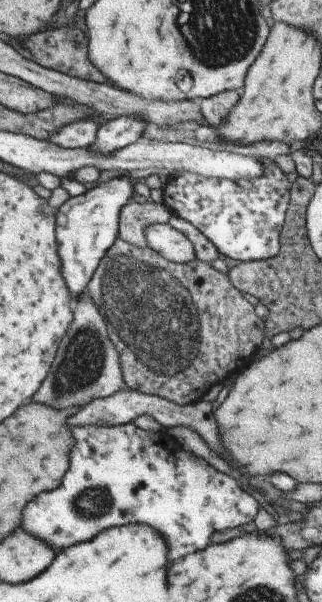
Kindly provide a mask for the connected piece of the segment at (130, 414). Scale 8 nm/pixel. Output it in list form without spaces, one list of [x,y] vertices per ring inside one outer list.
[[[136,390],[116,391],[114,395],[93,399],[86,405],[83,405],[78,411],[74,412],[74,415],[70,415],[66,419],[66,425],[70,428],[76,425],[118,425],[128,423],[128,421],[133,422],[138,415],[150,415],[154,421],[157,421],[163,427],[163,430],[174,427],[175,425],[192,429],[198,437],[202,437],[206,441],[206,445],[210,449],[214,449],[216,453],[222,453],[222,449],[218,445],[216,425],[214,425],[214,419],[212,419],[214,413],[212,413],[211,404],[201,399],[194,403],[178,405],[167,399],[162,399],[155,395],[143,394]]]

